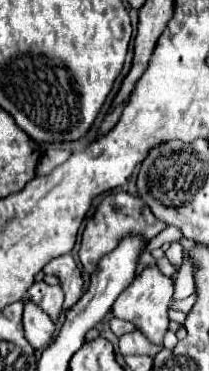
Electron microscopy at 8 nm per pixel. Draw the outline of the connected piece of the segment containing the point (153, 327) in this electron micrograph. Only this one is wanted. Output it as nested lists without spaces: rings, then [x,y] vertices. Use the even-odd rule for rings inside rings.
[[[148,266],[144,268],[144,272],[134,278],[134,282],[118,296],[118,300],[114,302],[112,306],[112,314],[116,318],[122,318],[122,320],[128,320],[136,326],[138,332],[142,332],[152,344],[162,344],[164,340],[164,334],[168,330],[168,304],[172,300],[172,294],[174,294],[174,284],[172,284],[172,278],[164,276],[158,266]]]

